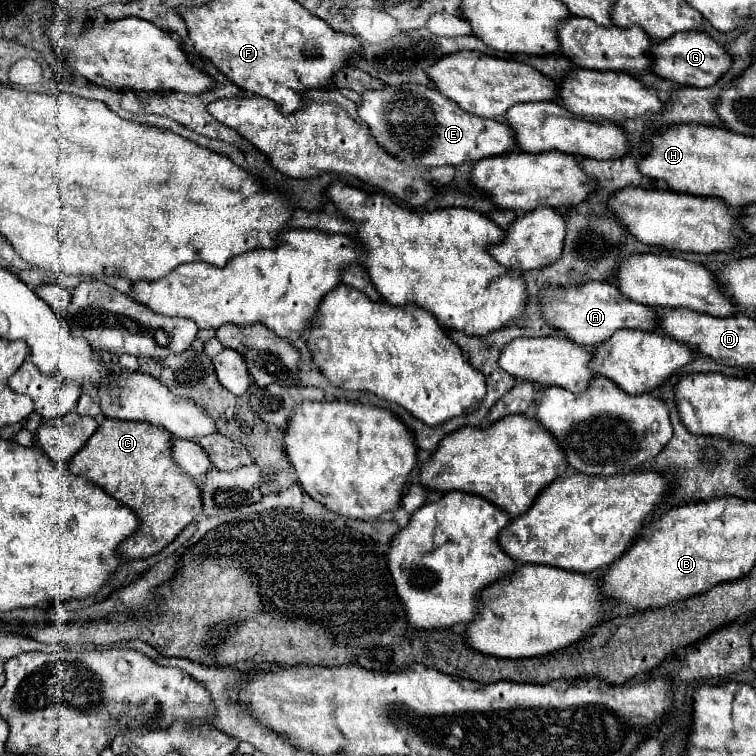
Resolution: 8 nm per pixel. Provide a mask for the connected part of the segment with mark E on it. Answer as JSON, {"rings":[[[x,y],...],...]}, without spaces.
{"rings":[[[419,84],[387,86],[385,90],[365,92],[359,116],[371,128],[377,144],[407,164],[461,166],[517,150],[515,132],[509,124],[503,120],[479,120],[477,116],[467,116],[467,112],[455,108],[443,94]]]}

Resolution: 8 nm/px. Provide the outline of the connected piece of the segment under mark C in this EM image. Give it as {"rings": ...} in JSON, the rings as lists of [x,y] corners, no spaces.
{"rings":[[[105,418],[97,432],[89,438],[89,444],[85,444],[79,456],[75,454],[69,462],[71,472],[95,482],[115,500],[137,512],[141,528],[119,548],[127,560],[159,554],[179,536],[179,532],[197,522],[203,514],[199,486],[191,476],[179,470],[171,456],[171,444],[173,436],[159,426]]]}

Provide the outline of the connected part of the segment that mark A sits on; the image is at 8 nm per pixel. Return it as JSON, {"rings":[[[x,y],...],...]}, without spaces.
{"rings":[[[587,282],[583,286],[549,288],[543,292],[541,300],[545,320],[559,328],[563,336],[575,340],[575,344],[585,348],[593,348],[607,342],[621,328],[633,328],[643,332],[659,330],[659,316],[655,308],[627,300],[627,296],[623,296],[619,288],[611,282]]]}

